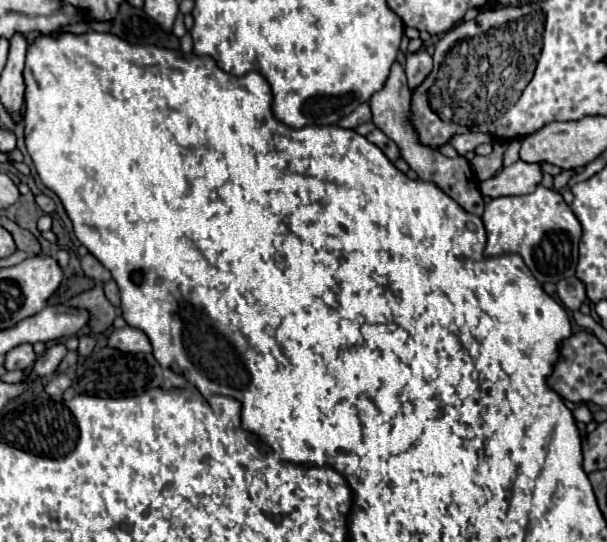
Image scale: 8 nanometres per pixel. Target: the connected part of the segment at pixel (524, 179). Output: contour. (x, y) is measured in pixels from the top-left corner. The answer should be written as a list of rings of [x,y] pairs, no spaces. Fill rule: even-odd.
[[[516,161],[514,165],[498,171],[488,181],[482,181],[480,193],[490,199],[506,197],[506,195],[528,195],[536,189],[540,179],[542,179],[542,171],[538,165]]]

